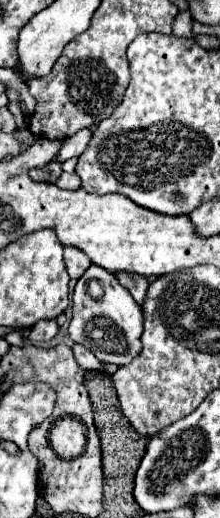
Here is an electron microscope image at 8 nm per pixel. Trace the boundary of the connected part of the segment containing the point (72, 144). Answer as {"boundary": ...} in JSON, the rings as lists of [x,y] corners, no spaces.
{"boundary":[[[80,129],[76,135],[72,135],[66,143],[64,143],[64,147],[60,149],[60,153],[58,153],[58,161],[60,163],[64,163],[66,159],[70,159],[70,157],[78,157],[82,151],[84,151],[84,147],[86,147],[86,143],[88,143],[88,139],[92,137],[92,131],[88,131],[88,129]]]}

